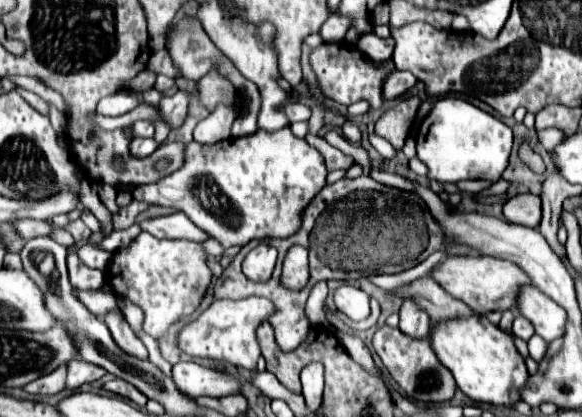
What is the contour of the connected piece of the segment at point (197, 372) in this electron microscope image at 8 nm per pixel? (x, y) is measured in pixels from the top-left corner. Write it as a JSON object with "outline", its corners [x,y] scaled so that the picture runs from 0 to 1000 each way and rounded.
{"outline":[[[314,866],[297,875],[297,914],[301,923],[328,957],[338,957],[345,947],[363,952],[383,952],[407,942],[407,914],[380,890],[356,885],[335,866]]]}

